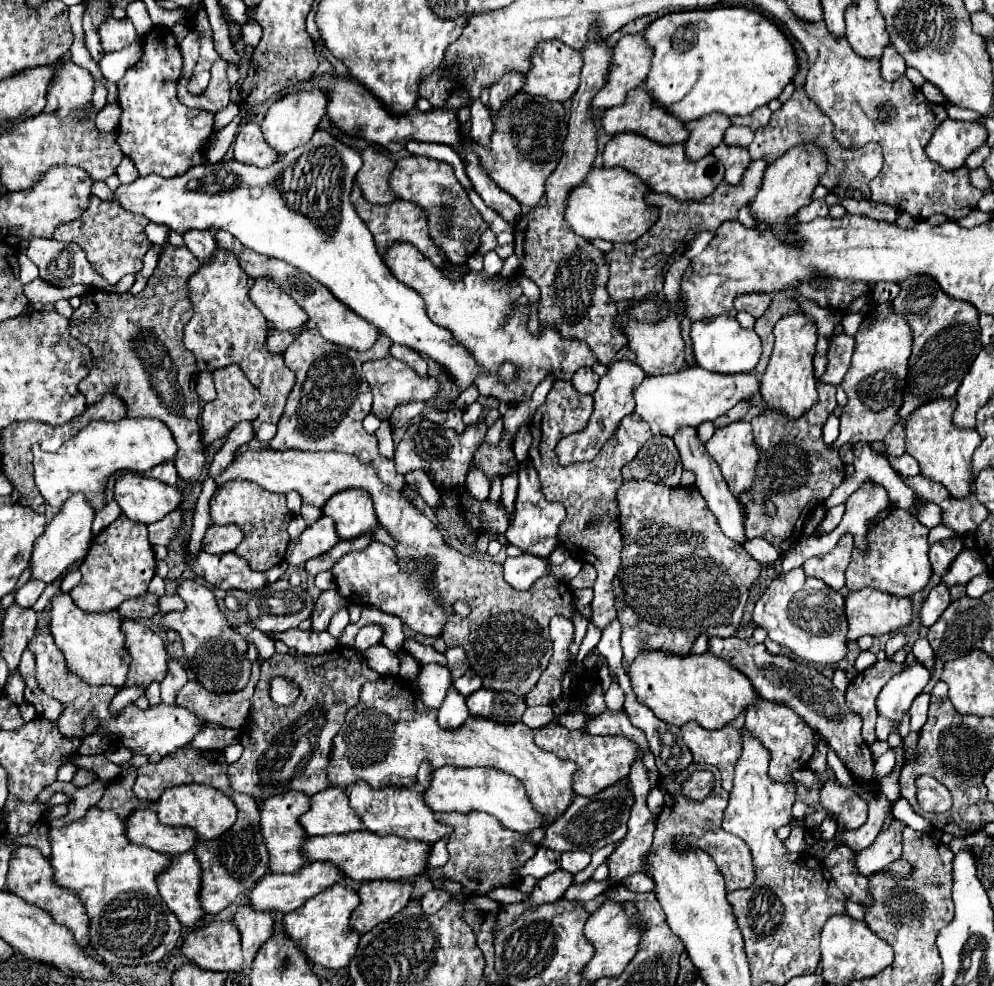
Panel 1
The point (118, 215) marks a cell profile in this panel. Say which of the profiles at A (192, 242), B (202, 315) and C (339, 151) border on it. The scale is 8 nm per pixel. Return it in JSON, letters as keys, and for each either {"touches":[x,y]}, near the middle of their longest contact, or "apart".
{"A":"apart","B":"apart","C":{"touches":[129,211]}}

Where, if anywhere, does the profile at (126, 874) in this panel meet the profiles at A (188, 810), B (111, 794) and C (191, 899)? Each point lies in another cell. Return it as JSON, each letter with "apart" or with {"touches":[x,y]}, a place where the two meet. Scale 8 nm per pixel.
{"A":"apart","B":{"touches":[112,811]},"C":{"touches":[162,898]}}

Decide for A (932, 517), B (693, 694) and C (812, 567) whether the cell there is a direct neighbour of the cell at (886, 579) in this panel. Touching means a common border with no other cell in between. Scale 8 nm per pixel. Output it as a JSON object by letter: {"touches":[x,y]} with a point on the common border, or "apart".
{"A":{"touches":[920,522]},"B":"apart","C":{"touches":[847,565]}}

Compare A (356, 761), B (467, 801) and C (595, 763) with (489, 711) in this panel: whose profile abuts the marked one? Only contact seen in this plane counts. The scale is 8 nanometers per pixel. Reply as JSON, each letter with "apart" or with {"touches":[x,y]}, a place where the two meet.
{"A":{"touches":[494,720]},"B":"apart","C":"apart"}

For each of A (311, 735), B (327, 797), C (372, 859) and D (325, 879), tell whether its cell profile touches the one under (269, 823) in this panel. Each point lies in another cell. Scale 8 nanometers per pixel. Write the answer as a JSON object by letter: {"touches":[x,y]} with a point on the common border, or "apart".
{"A":{"touches":[277,794]},"B":{"touches":[301,815]},"C":{"touches":[300,852]},"D":{"touches":[287,873]}}

